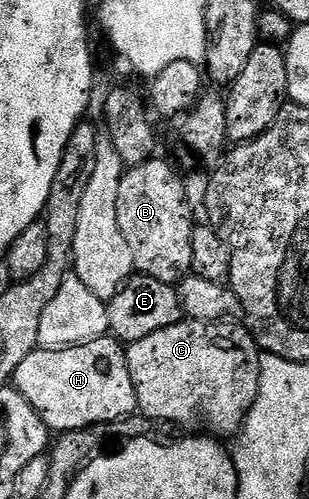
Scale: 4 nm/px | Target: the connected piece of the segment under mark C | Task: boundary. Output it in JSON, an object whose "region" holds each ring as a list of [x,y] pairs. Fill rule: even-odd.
{"region":[[[184,319],[173,327],[162,328],[161,331],[147,335],[144,339],[132,342],[126,348],[126,365],[129,367],[130,378],[133,380],[135,401],[140,414],[158,421],[169,421],[180,425],[186,432],[195,435],[210,435],[215,439],[224,439],[229,435],[236,436],[241,430],[247,415],[260,391],[260,359],[261,350],[249,329],[233,321],[207,322]]]}

